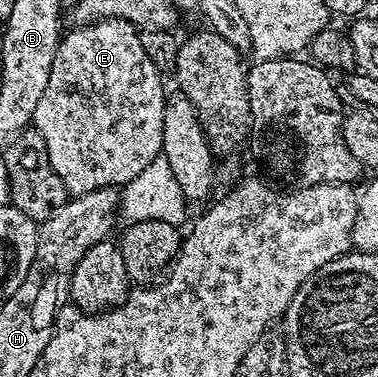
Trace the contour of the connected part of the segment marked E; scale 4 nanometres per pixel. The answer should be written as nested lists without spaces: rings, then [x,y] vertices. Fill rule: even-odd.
[[[98,19],[95,23],[86,23],[72,28],[74,31],[64,36],[57,45],[55,61],[51,65],[51,73],[47,77],[47,87],[43,89],[43,97],[39,97],[39,105],[35,105],[32,126],[43,137],[43,145],[47,145],[47,157],[51,157],[51,169],[59,173],[63,185],[69,190],[70,196],[91,193],[95,189],[104,187],[122,188],[131,182],[155,157],[161,154],[163,145],[163,113],[167,102],[166,84],[162,83],[161,75],[156,71],[155,65],[151,63],[151,57],[143,49],[141,31],[122,19]]]

